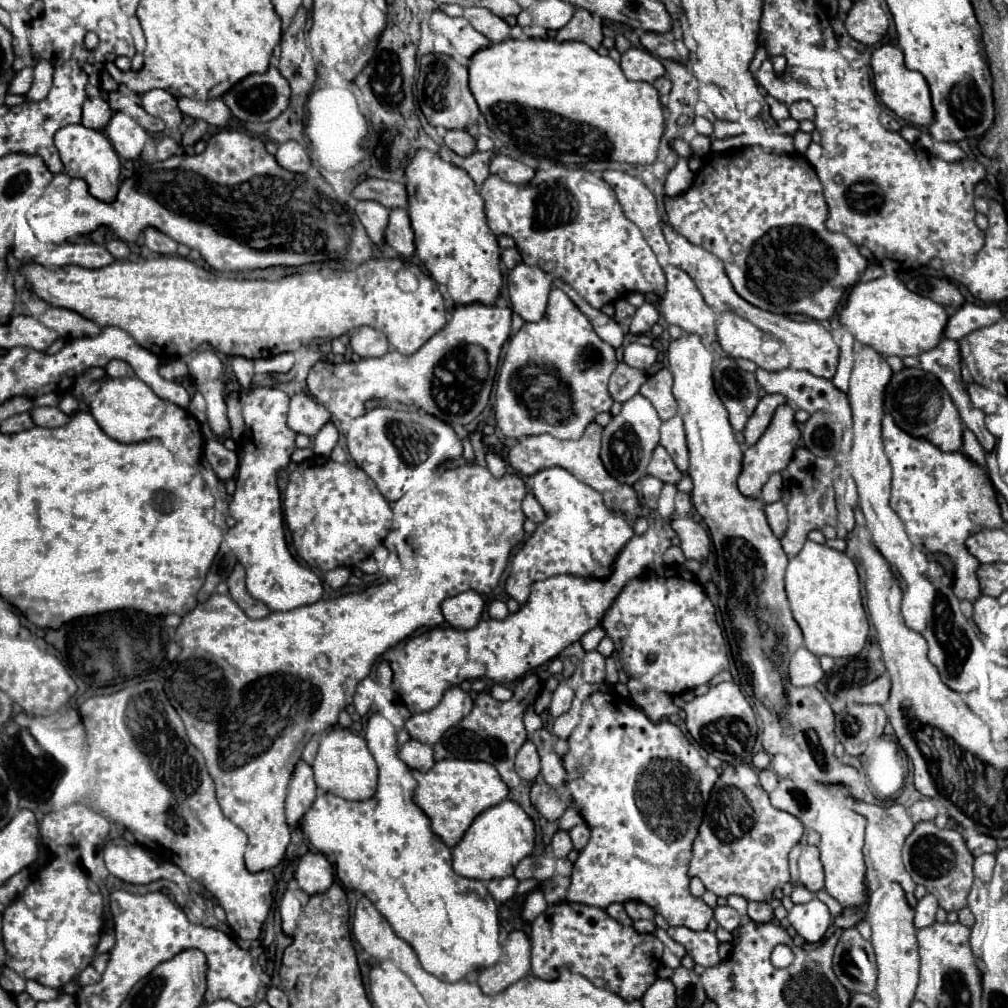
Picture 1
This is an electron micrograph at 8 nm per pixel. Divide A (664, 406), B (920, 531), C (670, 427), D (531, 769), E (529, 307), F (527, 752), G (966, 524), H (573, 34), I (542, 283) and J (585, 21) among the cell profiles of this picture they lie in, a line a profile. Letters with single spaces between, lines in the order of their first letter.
A
B G
C
D F
E I
H J

